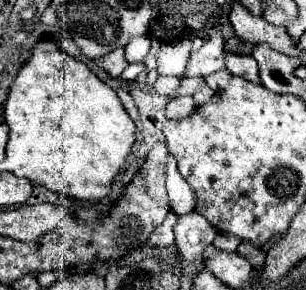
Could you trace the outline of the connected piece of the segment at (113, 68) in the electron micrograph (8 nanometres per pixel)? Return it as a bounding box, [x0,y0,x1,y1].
[95,49,127,77]

